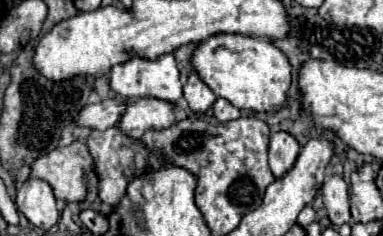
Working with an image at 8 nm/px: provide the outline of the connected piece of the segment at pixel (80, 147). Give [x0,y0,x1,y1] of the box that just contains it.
[32,142,94,202]

